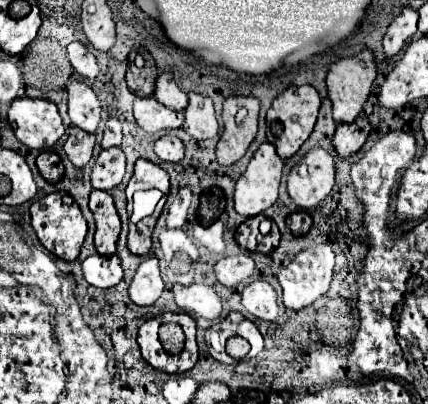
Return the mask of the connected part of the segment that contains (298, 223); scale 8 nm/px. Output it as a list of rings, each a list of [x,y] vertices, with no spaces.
[[[295,212],[287,218],[287,226],[289,230],[295,234],[295,236],[301,236],[301,234],[307,234],[309,228],[311,228],[311,216],[307,212]]]

